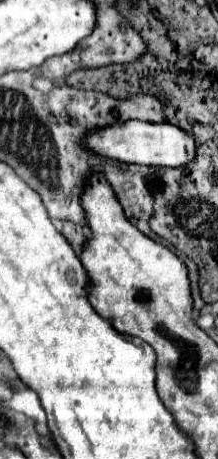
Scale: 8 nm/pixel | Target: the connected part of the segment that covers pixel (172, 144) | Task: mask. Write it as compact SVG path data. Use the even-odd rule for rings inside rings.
M127 121L107 125L105 129L91 131L87 137L87 147L99 155L111 157L121 163L137 163L149 167L183 167L193 161L197 153L197 145L193 141L193 133L185 133L183 129L171 123L143 123L143 121Z

